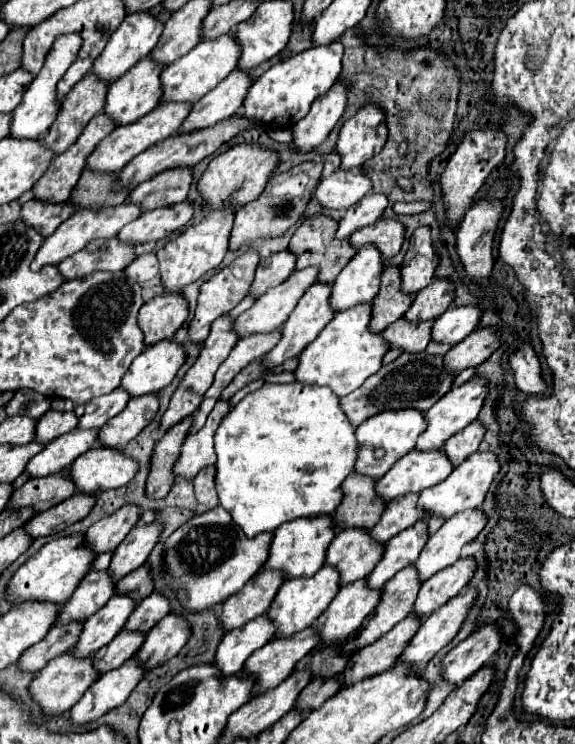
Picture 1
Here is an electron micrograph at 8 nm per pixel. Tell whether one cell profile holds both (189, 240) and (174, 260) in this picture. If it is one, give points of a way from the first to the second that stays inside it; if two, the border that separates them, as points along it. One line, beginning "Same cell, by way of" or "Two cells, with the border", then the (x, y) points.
Same cell, by way of (181, 250)

